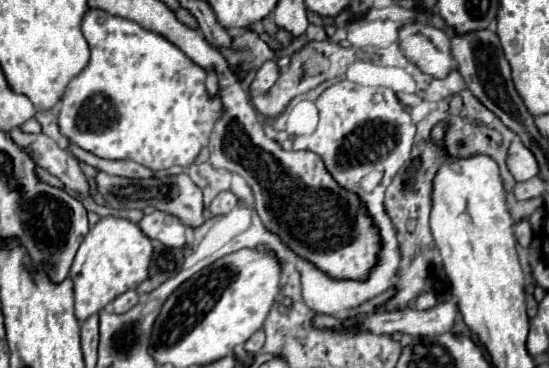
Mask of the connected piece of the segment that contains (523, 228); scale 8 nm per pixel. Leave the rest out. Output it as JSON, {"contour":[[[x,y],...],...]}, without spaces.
{"contour":[[[521,218],[517,224],[515,224],[515,238],[517,242],[527,248],[531,244],[531,238],[533,238],[533,230],[531,230],[531,224],[527,218]]]}

